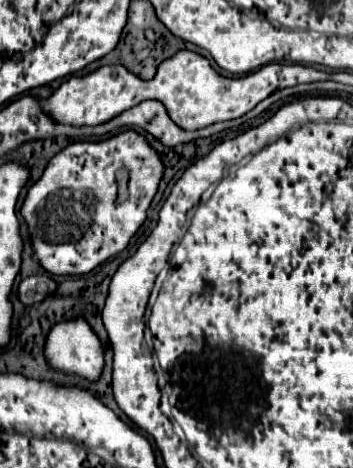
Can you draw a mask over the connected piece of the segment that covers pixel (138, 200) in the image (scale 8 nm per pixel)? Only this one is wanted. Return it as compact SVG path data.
M124 131L124 133L116 135L116 137L100 141L100 143L72 143L72 145L68 145L58 155L54 155L54 159L46 165L42 177L28 189L28 193L24 197L24 203L22 203L22 209L20 209L20 215L22 215L24 223L28 225L30 245L32 245L32 257L40 263L40 267L44 271L48 271L52 275L86 275L86 273L90 273L100 263L104 263L108 257L120 253L128 245L128 241L134 237L134 233L140 229L140 225L146 219L146 211L148 211L148 207L152 203L152 197L158 191L158 183L162 179L162 173L164 173L162 159L158 157L158 153L152 147L148 147L146 139L142 135L138 135L138 133L134 133L134 131Z

